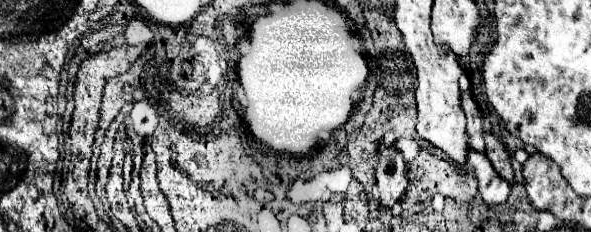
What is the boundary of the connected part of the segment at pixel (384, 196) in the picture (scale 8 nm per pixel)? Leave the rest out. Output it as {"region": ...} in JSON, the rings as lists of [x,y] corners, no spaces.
{"region":[[[393,144],[381,146],[379,152],[379,166],[375,172],[377,188],[381,192],[381,206],[391,208],[401,200],[407,188],[407,164],[403,160],[403,154]]]}

